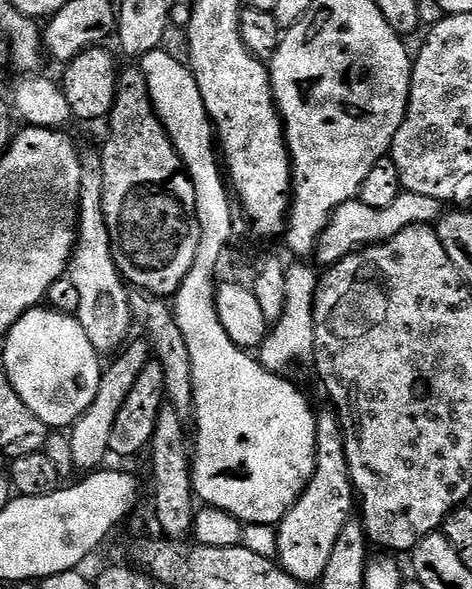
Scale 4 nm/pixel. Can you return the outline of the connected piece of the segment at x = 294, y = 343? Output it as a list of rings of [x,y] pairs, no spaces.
[[[295,262],[286,268],[286,303],[282,317],[274,323],[257,353],[258,362],[273,374],[282,374],[291,365],[307,360],[310,362],[316,356],[313,307],[319,275],[309,266],[301,264],[304,262]]]

